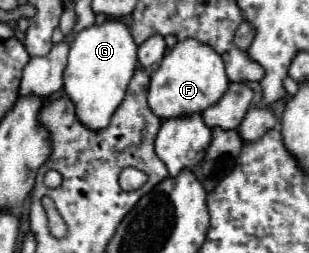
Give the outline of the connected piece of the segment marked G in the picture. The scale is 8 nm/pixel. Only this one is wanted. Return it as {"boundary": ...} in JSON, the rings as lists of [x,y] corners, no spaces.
{"boundary":[[[107,19],[101,25],[81,29],[71,43],[69,63],[65,67],[65,93],[75,103],[75,113],[79,121],[83,121],[83,125],[87,125],[89,129],[105,129],[109,125],[111,115],[121,105],[135,69],[137,69],[137,43],[133,41],[129,27],[121,19]]]}

